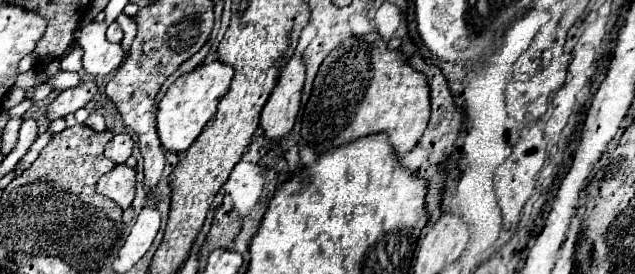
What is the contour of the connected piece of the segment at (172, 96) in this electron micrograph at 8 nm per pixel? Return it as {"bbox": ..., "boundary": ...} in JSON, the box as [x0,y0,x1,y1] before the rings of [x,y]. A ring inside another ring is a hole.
{"bbox":[156,60,234,154],"boundary":[[[216,60],[216,62],[210,62],[210,64],[198,66],[190,74],[180,76],[168,88],[166,96],[158,104],[158,122],[156,122],[158,136],[160,136],[160,142],[162,142],[164,150],[180,154],[180,152],[186,152],[192,146],[192,142],[200,136],[206,122],[216,114],[218,102],[228,92],[232,76],[234,76],[234,70]]]}

